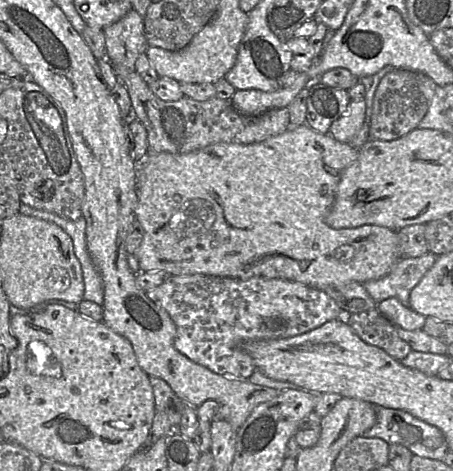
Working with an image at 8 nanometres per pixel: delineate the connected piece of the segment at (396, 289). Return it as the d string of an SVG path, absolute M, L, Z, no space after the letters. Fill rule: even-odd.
M429 252L420 257L402 258L387 275L365 282L363 286L377 304L388 298L397 298L404 306L409 307L412 289L434 265L437 257Z

